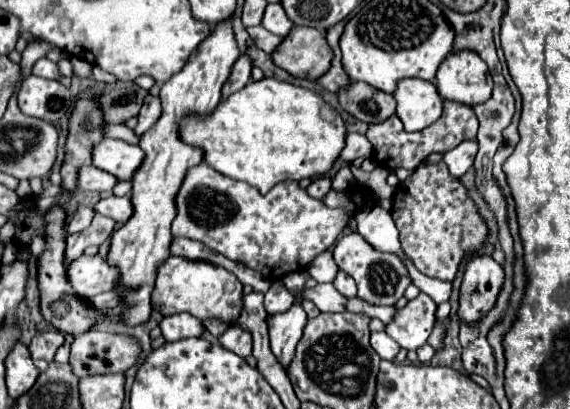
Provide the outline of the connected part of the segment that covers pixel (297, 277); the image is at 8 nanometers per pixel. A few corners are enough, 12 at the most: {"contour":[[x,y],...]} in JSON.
{"contour":[[305,270],[283,278],[289,290],[299,290],[309,280]]}

